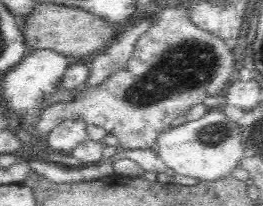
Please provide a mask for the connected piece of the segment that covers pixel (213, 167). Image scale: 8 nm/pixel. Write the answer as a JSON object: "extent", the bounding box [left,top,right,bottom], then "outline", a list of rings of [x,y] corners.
{"extent":[153,107,242,182],"outline":[[[219,107],[209,109],[199,120],[187,121],[179,126],[168,128],[155,139],[153,148],[156,158],[163,166],[171,168],[175,174],[215,182],[225,173],[230,173],[242,155],[242,136],[235,122],[229,120]]]}

